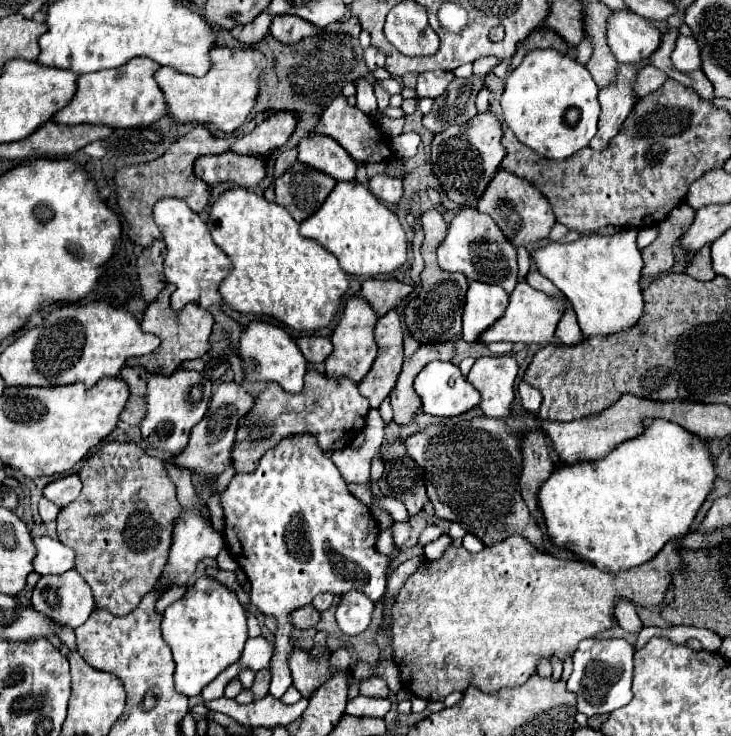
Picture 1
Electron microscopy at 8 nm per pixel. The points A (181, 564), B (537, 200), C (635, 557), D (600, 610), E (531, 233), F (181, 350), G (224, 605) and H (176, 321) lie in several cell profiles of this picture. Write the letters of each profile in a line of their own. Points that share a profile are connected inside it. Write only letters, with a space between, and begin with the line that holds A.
A
B E
C
D
F H
G

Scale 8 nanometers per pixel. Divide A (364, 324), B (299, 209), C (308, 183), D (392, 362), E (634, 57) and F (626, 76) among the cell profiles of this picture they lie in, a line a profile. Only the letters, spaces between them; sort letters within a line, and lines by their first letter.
A
B C
D
E
F

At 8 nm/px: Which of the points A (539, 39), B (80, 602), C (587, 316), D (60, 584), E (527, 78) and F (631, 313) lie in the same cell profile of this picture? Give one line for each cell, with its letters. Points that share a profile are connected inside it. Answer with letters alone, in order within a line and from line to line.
A
B D
C F
E

